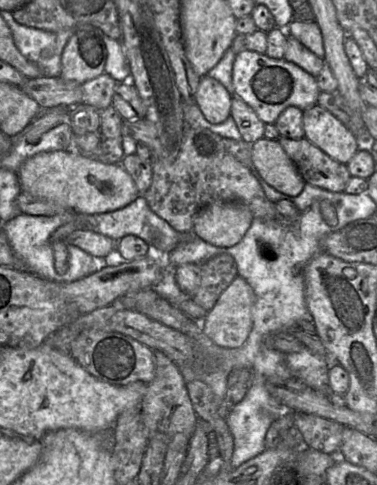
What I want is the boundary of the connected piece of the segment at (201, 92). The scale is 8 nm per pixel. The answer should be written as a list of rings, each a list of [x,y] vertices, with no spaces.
[[[202,77],[195,93],[195,103],[207,121],[220,124],[230,116],[233,96],[218,80]]]

